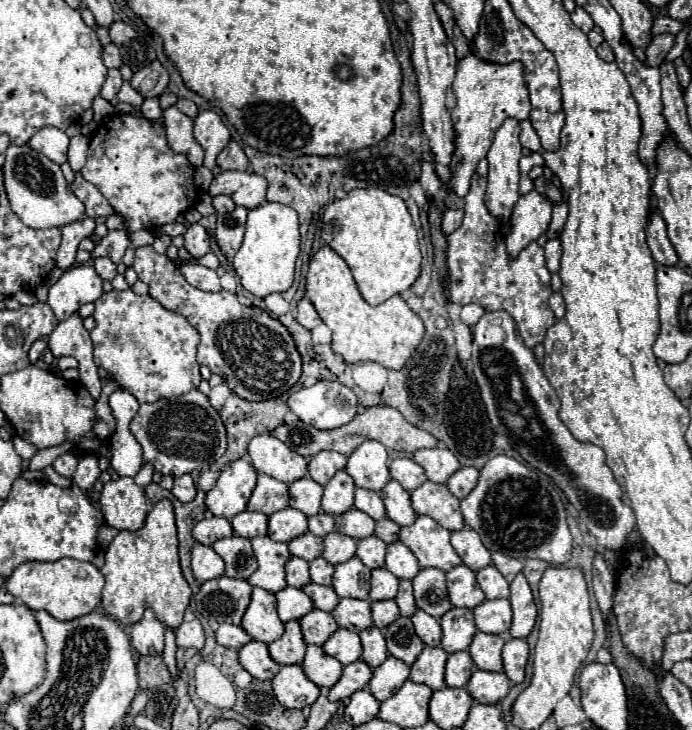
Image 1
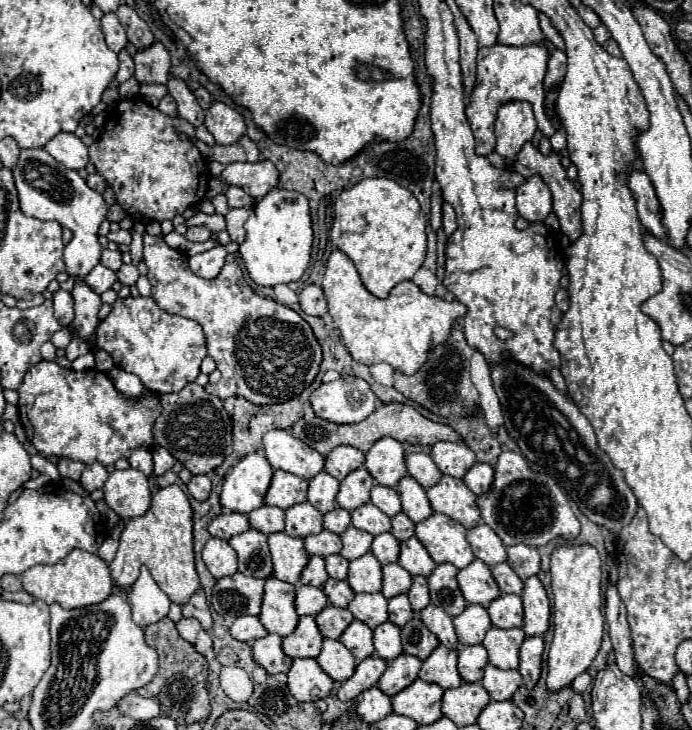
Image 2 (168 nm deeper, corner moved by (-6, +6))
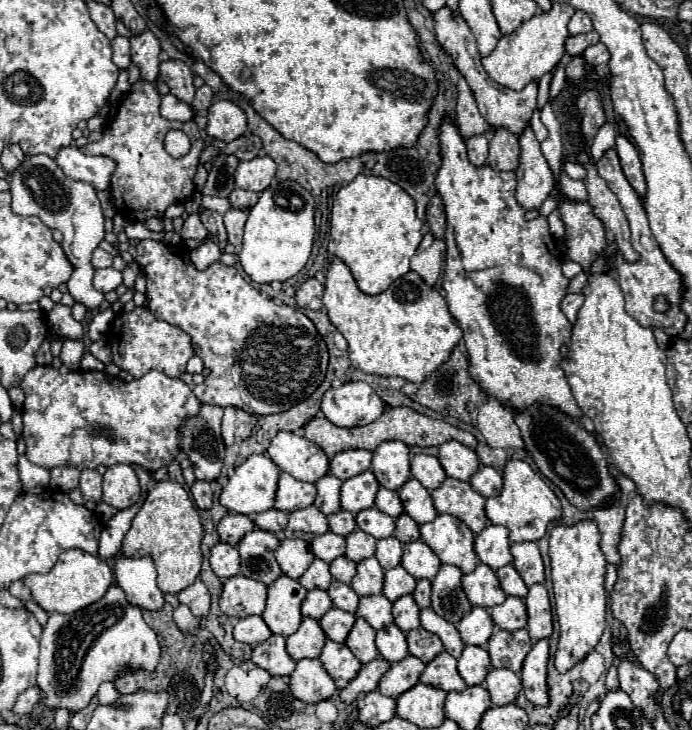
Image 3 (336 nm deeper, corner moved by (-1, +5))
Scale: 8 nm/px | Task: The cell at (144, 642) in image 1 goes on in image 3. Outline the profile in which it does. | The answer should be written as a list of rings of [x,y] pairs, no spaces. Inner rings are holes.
[[[123,554],[115,556],[113,560],[113,570],[115,570],[115,582],[125,590],[127,600],[139,608],[145,610],[159,610],[163,602],[163,592],[157,586],[157,570],[153,564],[151,556],[141,556],[141,558],[127,558]]]

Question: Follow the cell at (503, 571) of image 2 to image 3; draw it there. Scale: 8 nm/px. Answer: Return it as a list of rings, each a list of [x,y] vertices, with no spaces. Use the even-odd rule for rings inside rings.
[[[507,564],[503,568],[497,570],[497,576],[499,576],[499,582],[501,582],[501,588],[509,594],[509,596],[519,596],[519,598],[525,598],[529,588],[525,586],[525,582],[521,580],[519,572],[515,570],[513,564]]]

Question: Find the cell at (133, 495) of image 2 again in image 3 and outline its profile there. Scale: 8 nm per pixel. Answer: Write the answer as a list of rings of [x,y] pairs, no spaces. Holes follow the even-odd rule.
[[[127,464],[109,466],[103,474],[103,502],[123,510],[133,506],[141,496],[137,474]]]

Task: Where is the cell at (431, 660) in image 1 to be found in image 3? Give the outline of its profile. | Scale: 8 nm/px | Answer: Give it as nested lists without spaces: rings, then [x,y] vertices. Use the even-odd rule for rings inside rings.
[[[441,652],[425,666],[421,674],[421,682],[441,688],[445,692],[453,692],[453,690],[463,692],[467,688],[465,680],[457,672],[457,660],[449,652]]]

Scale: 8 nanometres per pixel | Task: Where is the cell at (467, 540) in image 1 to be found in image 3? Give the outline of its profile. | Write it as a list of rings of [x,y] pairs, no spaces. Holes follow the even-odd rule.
[[[489,524],[481,534],[475,538],[475,552],[479,560],[493,570],[499,570],[507,564],[511,564],[511,542],[509,542],[509,530],[505,526]]]

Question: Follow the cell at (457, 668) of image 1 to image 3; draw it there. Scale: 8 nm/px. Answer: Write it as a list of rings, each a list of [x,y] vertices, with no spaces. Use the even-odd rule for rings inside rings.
[[[465,646],[457,668],[467,686],[475,686],[485,680],[485,676],[489,674],[489,666],[489,652],[483,646]]]

